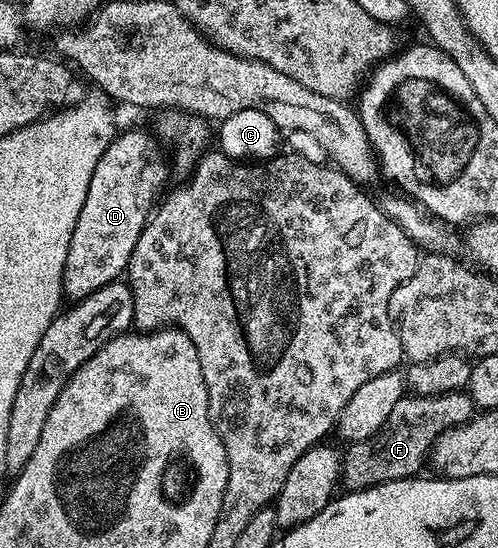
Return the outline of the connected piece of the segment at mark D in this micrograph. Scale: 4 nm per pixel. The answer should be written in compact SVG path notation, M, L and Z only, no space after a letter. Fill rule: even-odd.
M132 128L129 132L121 131L112 139L102 158L98 158L98 166L94 166L90 190L86 190L86 202L82 202L82 210L70 240L70 250L66 250L64 295L69 301L85 300L94 294L94 290L102 290L102 286L117 283L127 273L134 246L157 207L167 180L168 164L164 161L164 152L150 133Z

